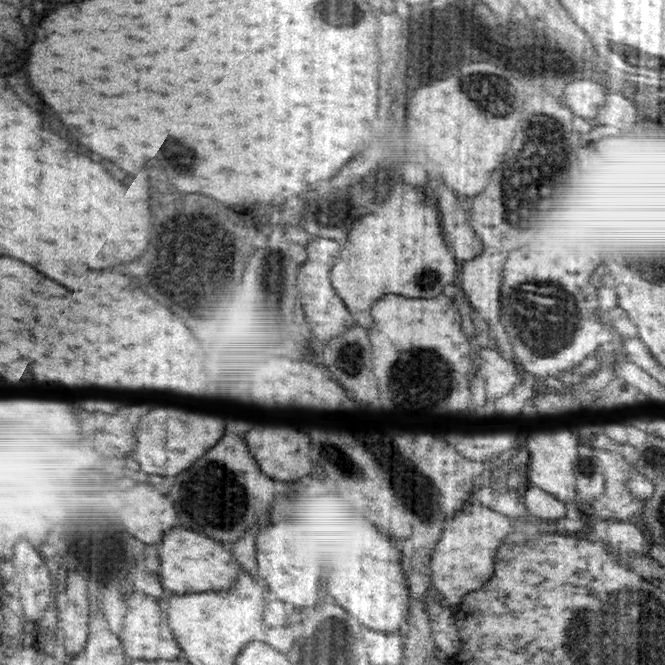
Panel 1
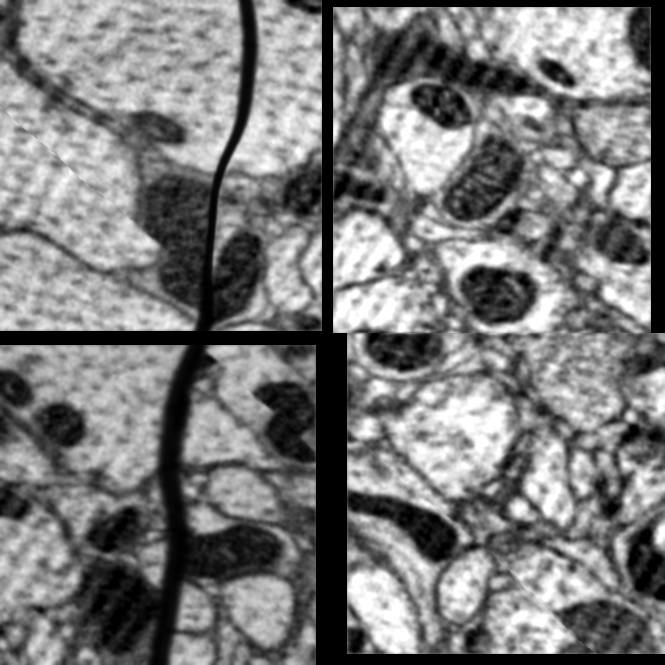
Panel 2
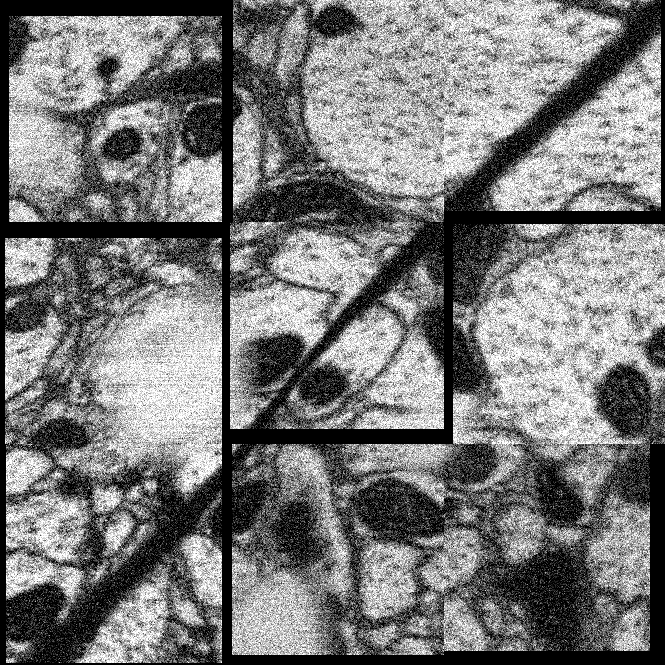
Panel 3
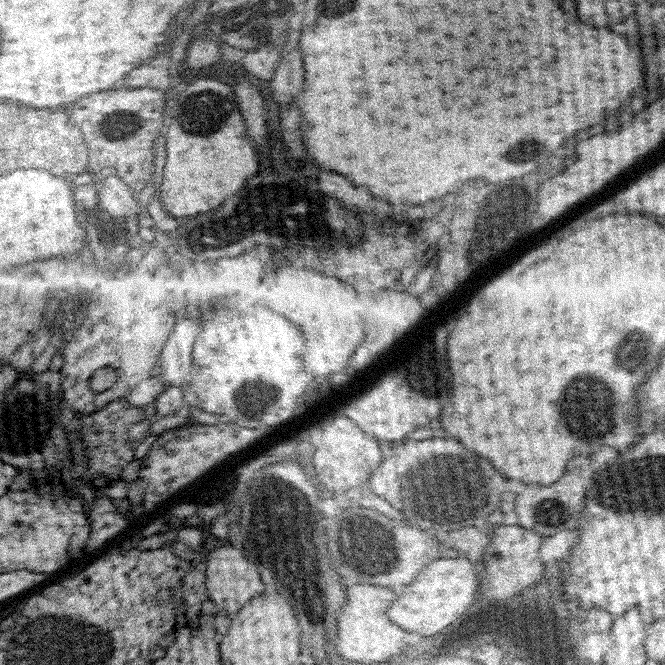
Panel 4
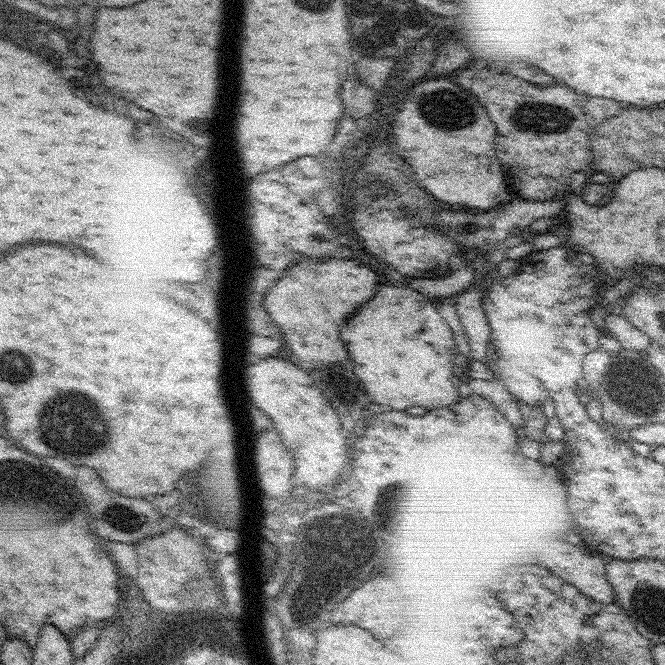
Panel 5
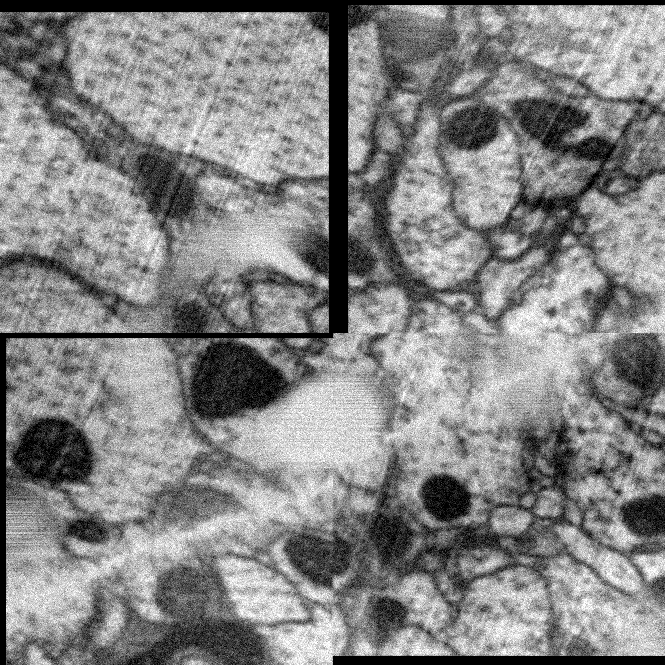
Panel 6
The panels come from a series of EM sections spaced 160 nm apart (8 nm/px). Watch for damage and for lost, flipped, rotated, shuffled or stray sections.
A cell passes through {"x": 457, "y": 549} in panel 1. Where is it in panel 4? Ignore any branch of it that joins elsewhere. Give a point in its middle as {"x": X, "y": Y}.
{"x": 229, "y": 579}

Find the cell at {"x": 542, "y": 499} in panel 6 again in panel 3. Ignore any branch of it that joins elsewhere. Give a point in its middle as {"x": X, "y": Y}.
{"x": 121, "y": 524}

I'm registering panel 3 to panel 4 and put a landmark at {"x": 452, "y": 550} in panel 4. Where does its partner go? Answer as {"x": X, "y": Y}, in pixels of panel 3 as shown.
{"x": 454, "y": 514}

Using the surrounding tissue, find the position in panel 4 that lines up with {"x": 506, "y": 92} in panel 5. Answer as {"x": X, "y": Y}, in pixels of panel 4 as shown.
{"x": 161, "y": 99}

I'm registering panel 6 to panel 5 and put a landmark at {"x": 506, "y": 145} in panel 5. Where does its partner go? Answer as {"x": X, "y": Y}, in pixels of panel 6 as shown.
{"x": 532, "y": 149}

